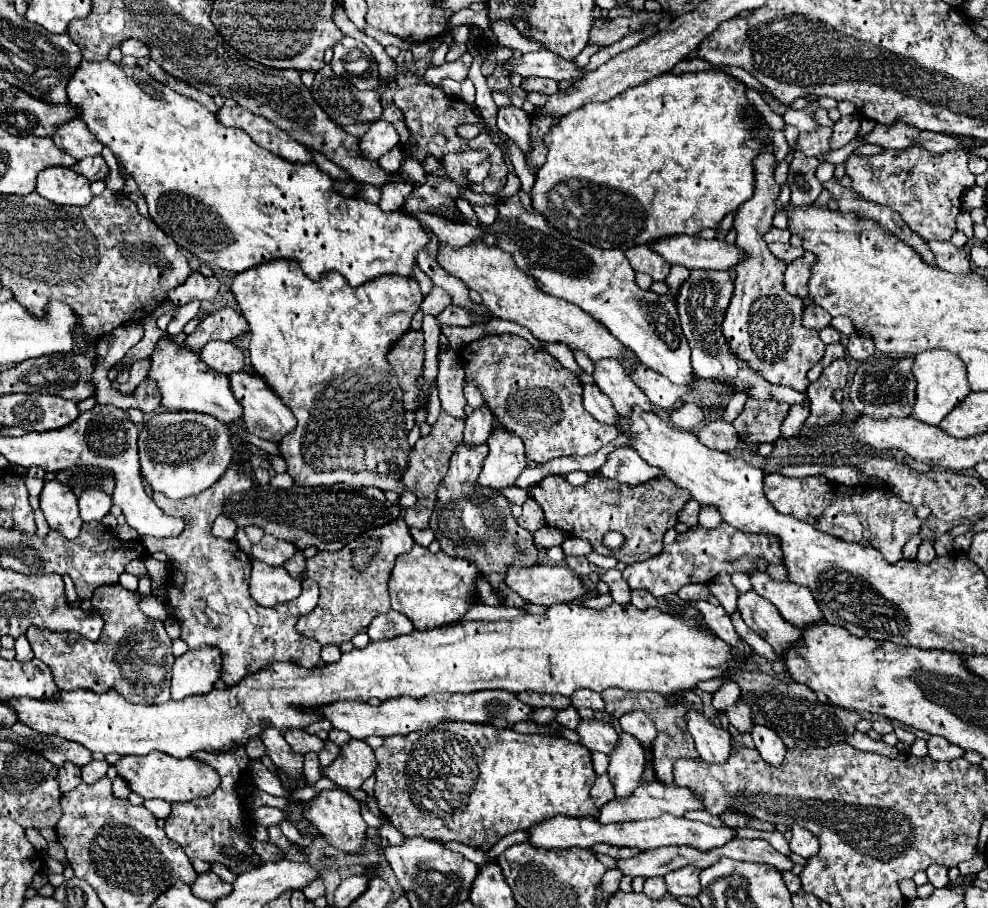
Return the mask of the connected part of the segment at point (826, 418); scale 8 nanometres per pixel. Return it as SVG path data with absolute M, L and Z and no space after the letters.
M836 360L822 370L816 382L808 386L806 394L810 398L810 418L802 428L802 436L810 436L810 426L816 426L816 424L826 426L830 422L840 420L844 410L838 402L832 400L832 394L846 386L846 378L848 378L846 360Z

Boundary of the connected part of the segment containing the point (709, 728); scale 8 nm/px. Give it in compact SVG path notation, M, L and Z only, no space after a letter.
M690 710L690 714L686 714L686 720L700 758L708 764L726 762L732 752L730 732L726 728L712 726L710 720L696 710Z

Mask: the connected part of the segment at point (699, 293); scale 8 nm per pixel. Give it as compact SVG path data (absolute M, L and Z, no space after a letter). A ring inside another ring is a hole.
M696 270L690 272L690 278L680 286L680 296L678 296L678 310L680 310L680 324L684 330L684 336L690 342L690 350L692 350L692 370L698 378L710 378L710 380L724 380L730 382L736 390L742 388L750 388L750 396L754 398L774 398L774 400L782 400L786 404L794 404L800 402L804 404L806 394L804 392L796 392L792 388L784 388L784 386L776 386L766 382L764 378L760 378L760 374L756 374L746 360L738 358L726 336L722 334L722 322L724 322L724 312L730 304L734 292L734 284L728 276L728 272L714 272L714 270Z

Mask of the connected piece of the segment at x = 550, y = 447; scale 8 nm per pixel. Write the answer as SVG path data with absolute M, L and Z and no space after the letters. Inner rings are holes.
M516 334L486 336L466 344L460 350L464 382L474 384L492 414L504 428L522 438L526 456L536 462L548 462L562 456L586 456L612 442L620 432L612 426L596 422L582 406L582 386L548 352L534 350Z

